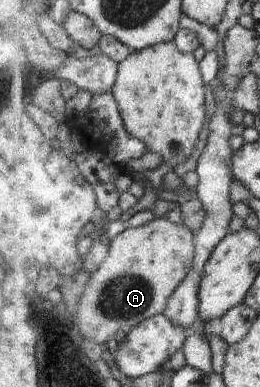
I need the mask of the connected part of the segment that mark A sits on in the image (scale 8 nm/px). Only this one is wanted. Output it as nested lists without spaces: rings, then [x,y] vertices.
[[[164,216],[163,218],[156,217],[156,219],[149,224],[144,224],[143,226],[138,226],[135,228],[128,227],[124,232],[118,234],[111,241],[110,246],[111,250],[109,257],[106,258],[106,261],[101,265],[100,270],[93,272],[91,280],[89,281],[89,286],[85,289],[85,294],[79,303],[79,315],[77,319],[83,337],[96,340],[101,345],[103,345],[103,343],[107,343],[107,341],[110,341],[110,338],[113,338],[118,331],[125,331],[128,334],[136,326],[140,326],[141,323],[145,322],[147,319],[165,313],[168,309],[170,301],[172,301],[173,295],[181,286],[181,283],[188,277],[190,271],[194,269],[194,264],[197,257],[197,234],[189,229],[185,224],[178,224],[170,221],[167,216]]]

